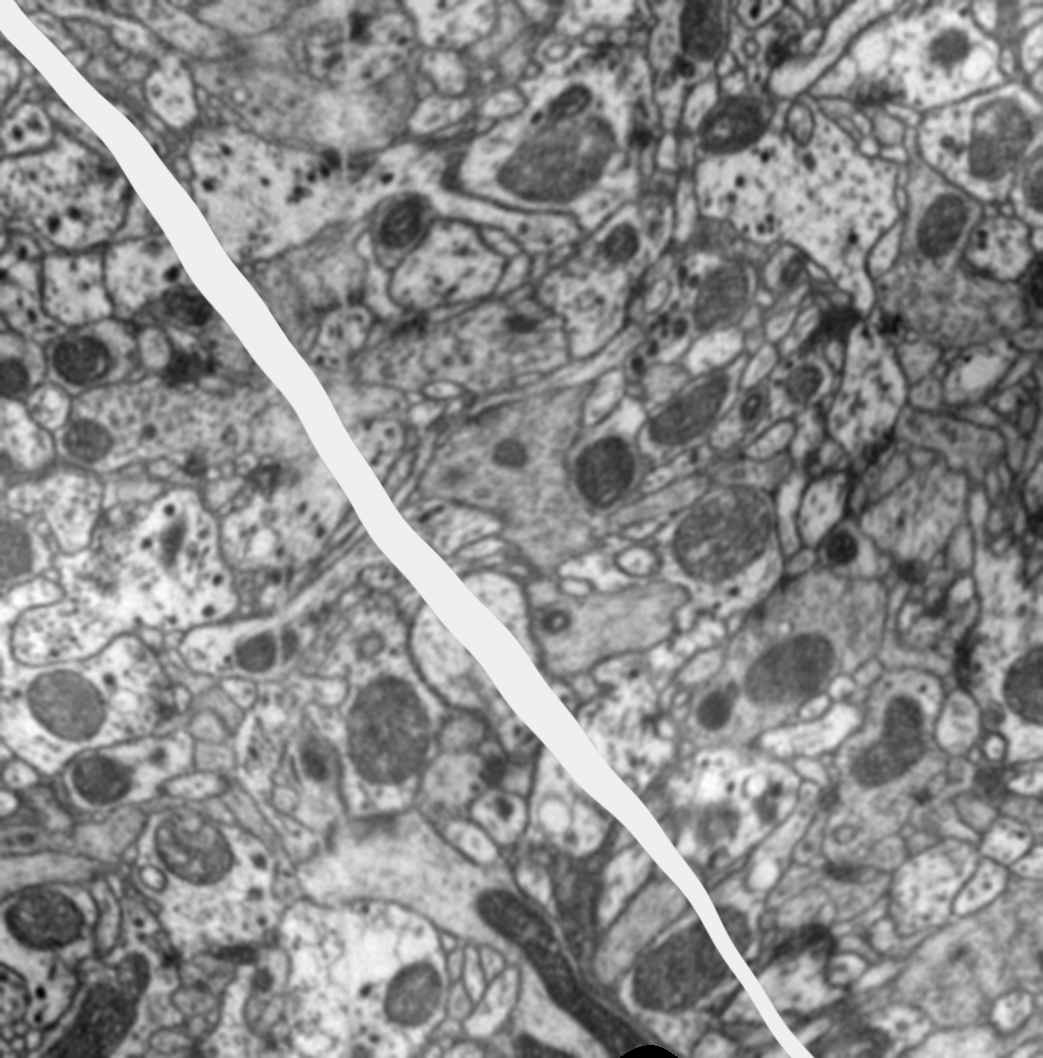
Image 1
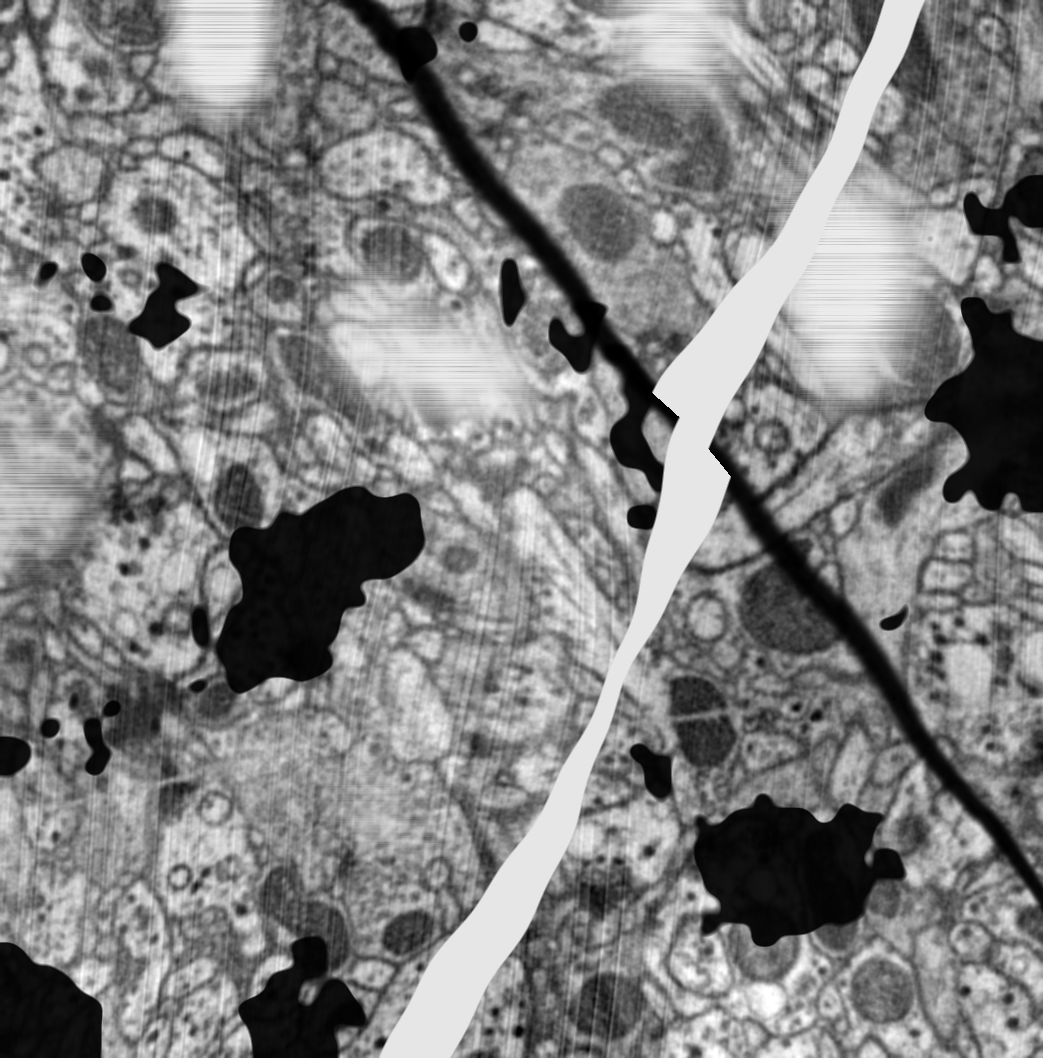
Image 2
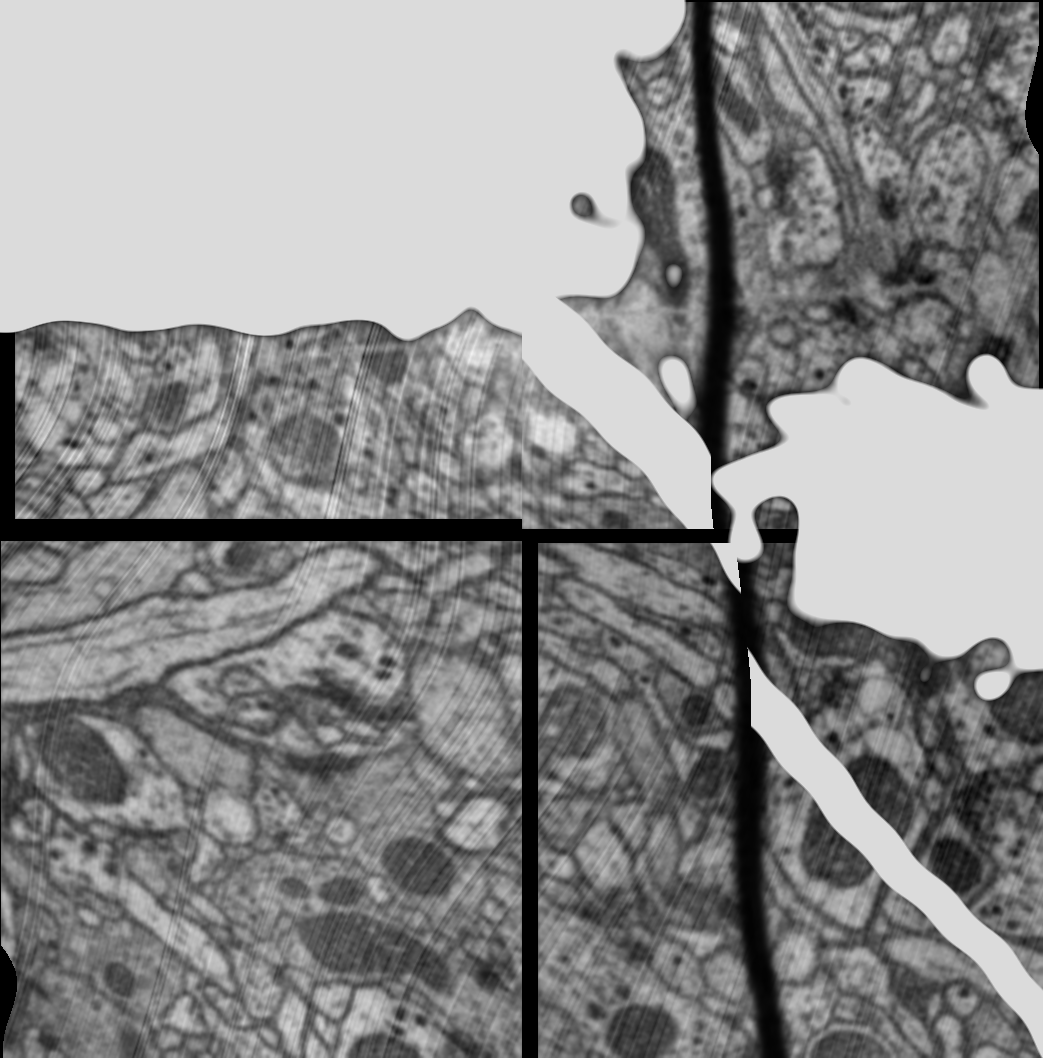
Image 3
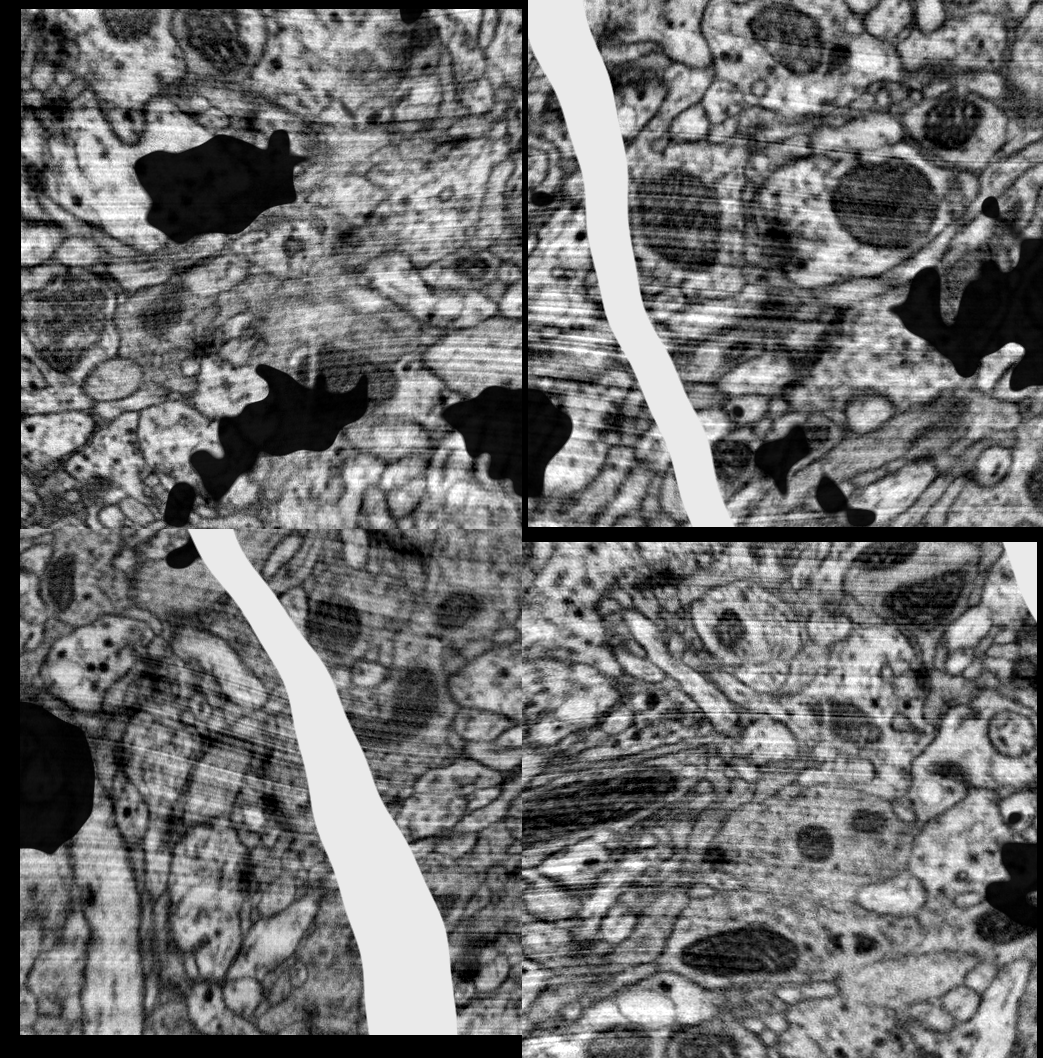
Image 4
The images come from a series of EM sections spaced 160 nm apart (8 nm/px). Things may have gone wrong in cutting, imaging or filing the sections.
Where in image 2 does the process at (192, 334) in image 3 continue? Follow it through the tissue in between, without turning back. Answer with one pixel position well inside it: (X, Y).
(890, 763)

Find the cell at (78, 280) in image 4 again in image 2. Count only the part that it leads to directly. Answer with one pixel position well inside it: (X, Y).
(880, 994)

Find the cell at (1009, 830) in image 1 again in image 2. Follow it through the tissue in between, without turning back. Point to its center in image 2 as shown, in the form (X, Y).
(803, 18)

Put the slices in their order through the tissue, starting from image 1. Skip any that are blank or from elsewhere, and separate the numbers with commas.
1, 2, 3, 4

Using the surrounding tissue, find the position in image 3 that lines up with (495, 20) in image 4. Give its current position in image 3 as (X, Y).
(528, 507)

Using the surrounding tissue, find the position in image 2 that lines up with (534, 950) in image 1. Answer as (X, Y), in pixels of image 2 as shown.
(910, 492)

